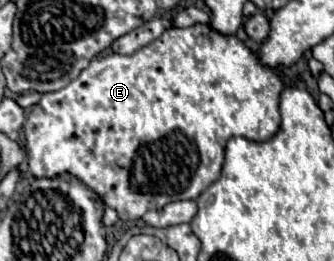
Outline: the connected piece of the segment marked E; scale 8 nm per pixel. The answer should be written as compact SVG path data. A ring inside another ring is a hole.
M201 23L193 25L193 27L187 27L187 29L171 27L159 39L151 41L149 45L135 51L133 55L109 53L105 57L93 59L89 63L89 67L85 71L81 71L81 75L77 79L73 79L73 83L65 85L59 91L51 91L51 93L41 95L41 101L37 105L33 105L29 117L23 125L25 141L29 141L29 147L27 147L29 171L35 177L55 177L55 175L61 175L61 173L71 173L71 175L79 177L87 187L91 187L105 201L107 207L117 209L121 221L135 221L135 219L143 217L147 211L161 209L167 203L183 201L183 199L197 199L197 195L201 195L201 191L205 191L211 183L215 183L219 179L221 167L223 167L225 143L231 137L245 137L245 139L251 139L251 141L271 139L281 127L281 117L279 117L281 91L283 91L281 77L271 67L261 65L259 57L251 49L247 49L245 43L241 39L237 39L235 35L221 35L213 27L201 25ZM239 73L245 73L245 87L243 87L241 81L237 81ZM235 91L241 91L241 95L237 97Z

